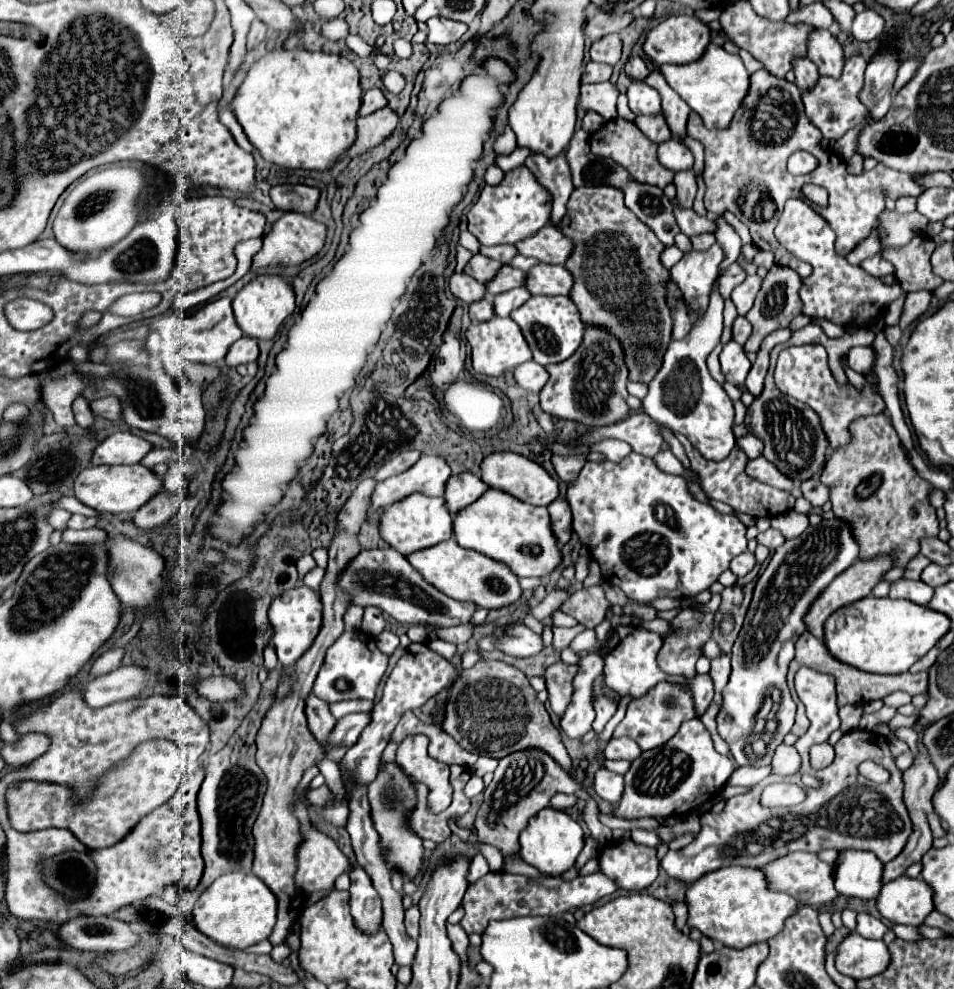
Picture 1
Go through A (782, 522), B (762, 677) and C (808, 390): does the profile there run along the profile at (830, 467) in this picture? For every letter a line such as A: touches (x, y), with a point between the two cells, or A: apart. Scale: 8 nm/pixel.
A: apart
B: touches (850, 534)
C: touches (848, 428)

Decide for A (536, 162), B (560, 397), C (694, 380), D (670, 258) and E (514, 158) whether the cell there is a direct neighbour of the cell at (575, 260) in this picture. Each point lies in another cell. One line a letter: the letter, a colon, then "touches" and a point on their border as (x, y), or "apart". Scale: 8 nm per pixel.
A: touches (565, 207)
B: touches (618, 340)
C: touches (661, 364)
D: touches (660, 259)
E: apart

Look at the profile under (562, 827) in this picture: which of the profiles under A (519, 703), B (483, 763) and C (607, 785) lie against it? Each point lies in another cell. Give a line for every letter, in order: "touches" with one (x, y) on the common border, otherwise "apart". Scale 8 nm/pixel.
A: apart
B: apart
C: apart

